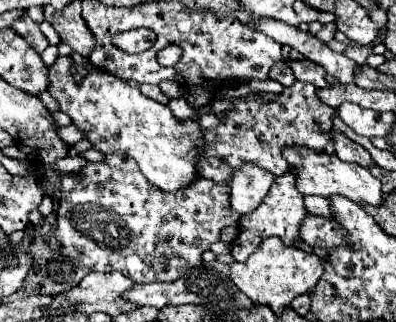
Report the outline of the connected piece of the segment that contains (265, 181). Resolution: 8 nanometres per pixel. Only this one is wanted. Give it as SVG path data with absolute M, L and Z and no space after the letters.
M242 165L238 177L232 181L230 209L240 215L252 213L272 183L274 179L270 179L270 173L266 173L266 169L258 169L256 165Z

